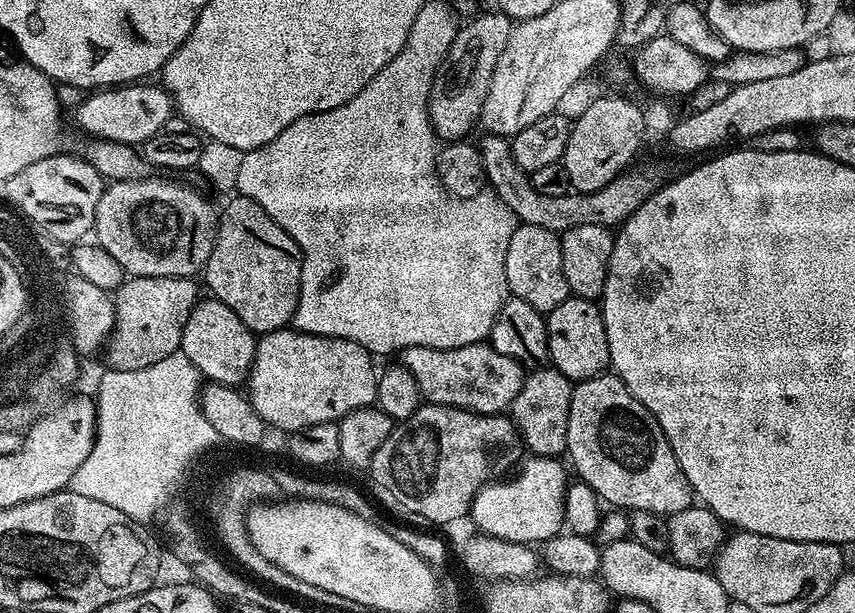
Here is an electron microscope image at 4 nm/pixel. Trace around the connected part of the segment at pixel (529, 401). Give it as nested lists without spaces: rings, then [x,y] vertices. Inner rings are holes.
[[[545,366],[529,371],[524,378],[518,398],[514,398],[510,419],[525,449],[532,456],[559,457],[568,446],[568,423],[570,422],[570,398],[573,381],[568,380],[557,368]]]

